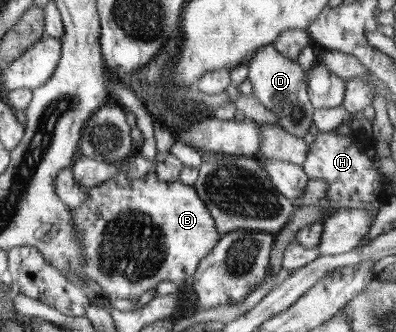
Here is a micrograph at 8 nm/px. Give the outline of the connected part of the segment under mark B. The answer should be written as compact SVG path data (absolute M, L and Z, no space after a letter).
M119 168L118 172L96 186L88 188L88 198L80 205L71 208L72 223L82 243L82 271L96 281L103 293L119 299L137 299L161 281L177 284L189 281L203 259L221 239L215 228L214 218L199 199L193 186L176 180L159 180L157 172L147 172L143 177L130 178L128 171Z

